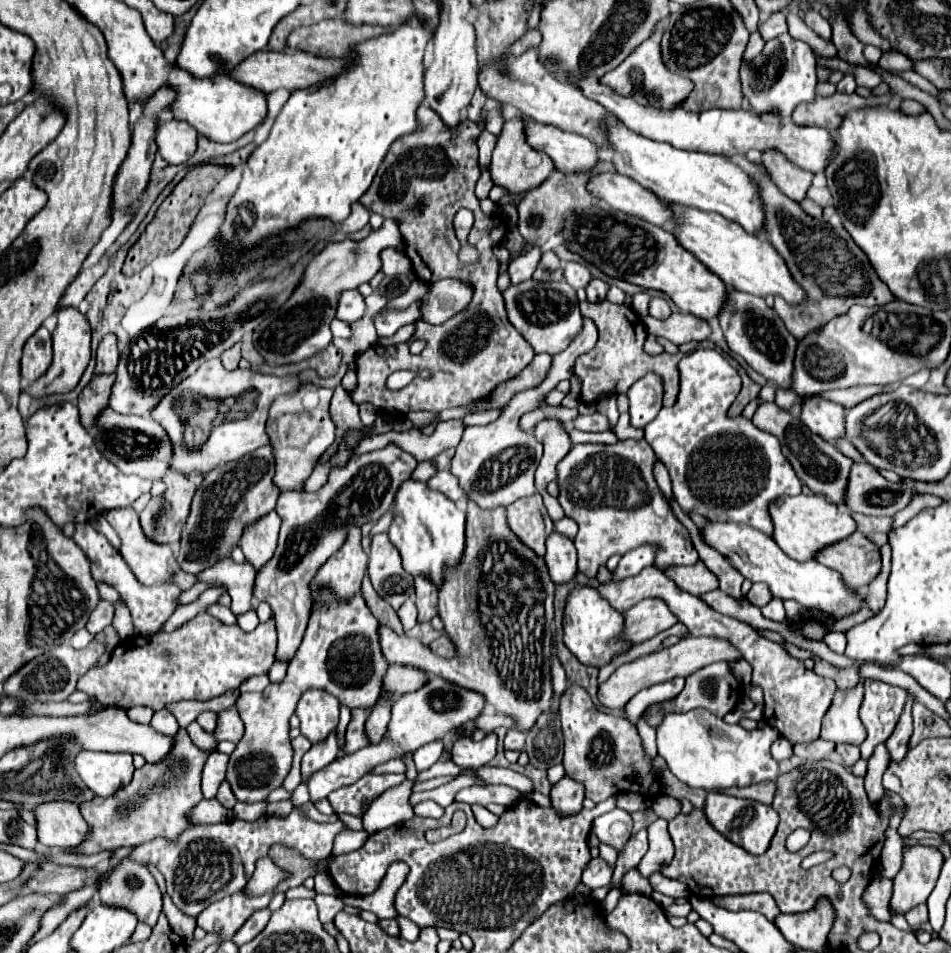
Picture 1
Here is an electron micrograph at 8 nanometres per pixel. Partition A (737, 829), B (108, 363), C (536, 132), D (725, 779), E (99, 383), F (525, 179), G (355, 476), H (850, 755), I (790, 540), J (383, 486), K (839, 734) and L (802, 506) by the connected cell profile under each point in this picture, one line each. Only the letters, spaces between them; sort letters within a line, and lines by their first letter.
A
B
C
D
E
F
G J
H
I L
K

